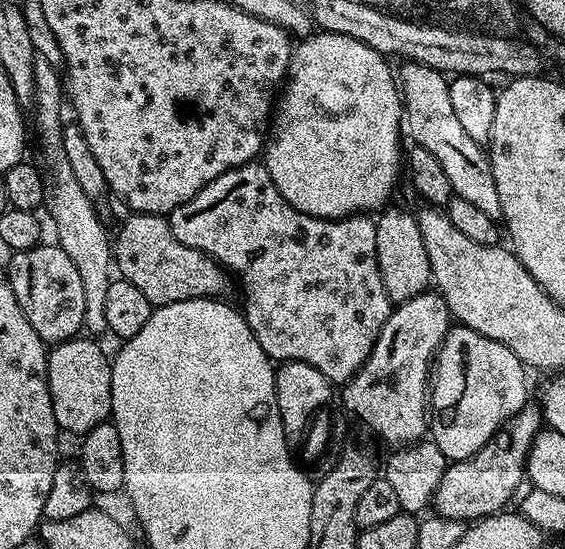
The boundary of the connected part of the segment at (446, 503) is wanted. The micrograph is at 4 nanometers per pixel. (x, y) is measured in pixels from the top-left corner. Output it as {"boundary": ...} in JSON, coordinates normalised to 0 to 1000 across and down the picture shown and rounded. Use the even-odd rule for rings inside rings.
{"boundary":[[[935,732],[922,749],[908,754],[908,761],[901,761],[878,783],[873,798],[865,798],[865,805],[842,829],[796,843],[788,863],[782,865],[781,885],[770,894],[763,916],[768,934],[791,945],[825,953],[874,940],[888,931],[899,920],[896,916],[906,907],[922,878],[927,880],[935,823],[943,812],[949,791],[958,785],[963,772],[959,749],[949,738],[945,743],[945,734]]]}

